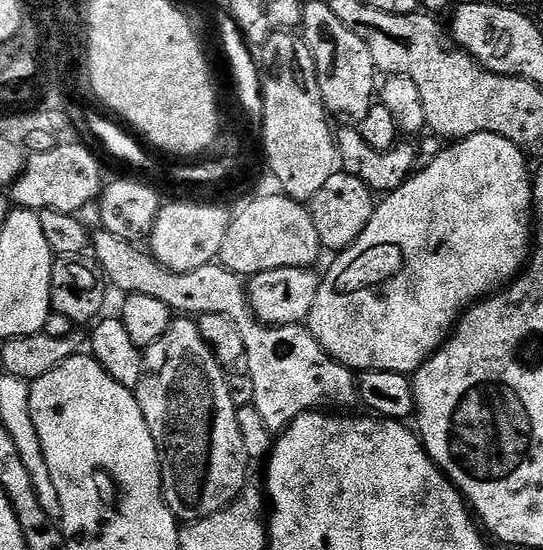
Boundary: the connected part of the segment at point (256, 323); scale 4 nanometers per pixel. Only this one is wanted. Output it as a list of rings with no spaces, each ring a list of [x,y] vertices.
[[[102,229],[96,231],[96,235],[95,232],[93,235],[93,251],[95,247],[95,255],[97,258],[99,258],[99,260],[97,260],[97,266],[100,272],[102,272],[102,274],[109,280],[110,286],[114,288],[114,290],[116,287],[117,290],[123,291],[122,294],[124,296],[144,295],[145,297],[154,297],[155,300],[163,302],[164,305],[169,305],[171,312],[178,313],[183,317],[198,317],[200,315],[208,315],[209,313],[221,313],[222,315],[228,315],[228,317],[239,326],[241,329],[241,341],[245,341],[245,367],[248,367],[247,375],[249,378],[251,378],[252,391],[250,402],[257,409],[257,413],[261,413],[261,421],[265,421],[265,425],[273,433],[281,433],[290,425],[292,421],[294,421],[294,419],[297,418],[298,415],[304,415],[306,411],[314,411],[316,409],[351,409],[351,406],[356,406],[357,379],[351,368],[341,365],[336,359],[334,359],[334,357],[332,357],[332,355],[327,354],[327,352],[323,350],[323,346],[321,346],[321,344],[312,337],[306,326],[296,325],[293,327],[269,327],[266,323],[260,321],[260,319],[253,313],[250,301],[247,300],[247,285],[244,276],[233,273],[229,269],[225,269],[222,263],[218,261],[201,265],[201,269],[193,269],[189,273],[177,273],[173,269],[169,269],[165,265],[161,265],[161,261],[157,261],[154,255],[151,254],[150,250],[143,248],[142,251],[142,249],[139,248],[142,246],[136,245],[134,242],[132,242],[132,240],[122,239],[121,237],[117,237],[113,233],[109,233],[108,231],[104,231]]]

